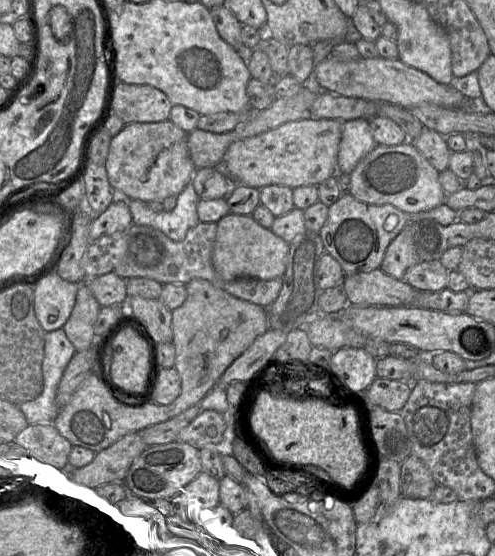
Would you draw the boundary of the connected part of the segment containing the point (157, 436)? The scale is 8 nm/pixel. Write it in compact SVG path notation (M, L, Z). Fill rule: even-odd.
M194 405L181 414L165 421L162 423L155 424L153 426L150 426L141 432L134 432L134 433L140 433L141 438L143 439L144 443L147 446L157 446L157 445L163 445L168 444L177 441L177 436L180 433L182 429L187 427L202 411L200 405Z

